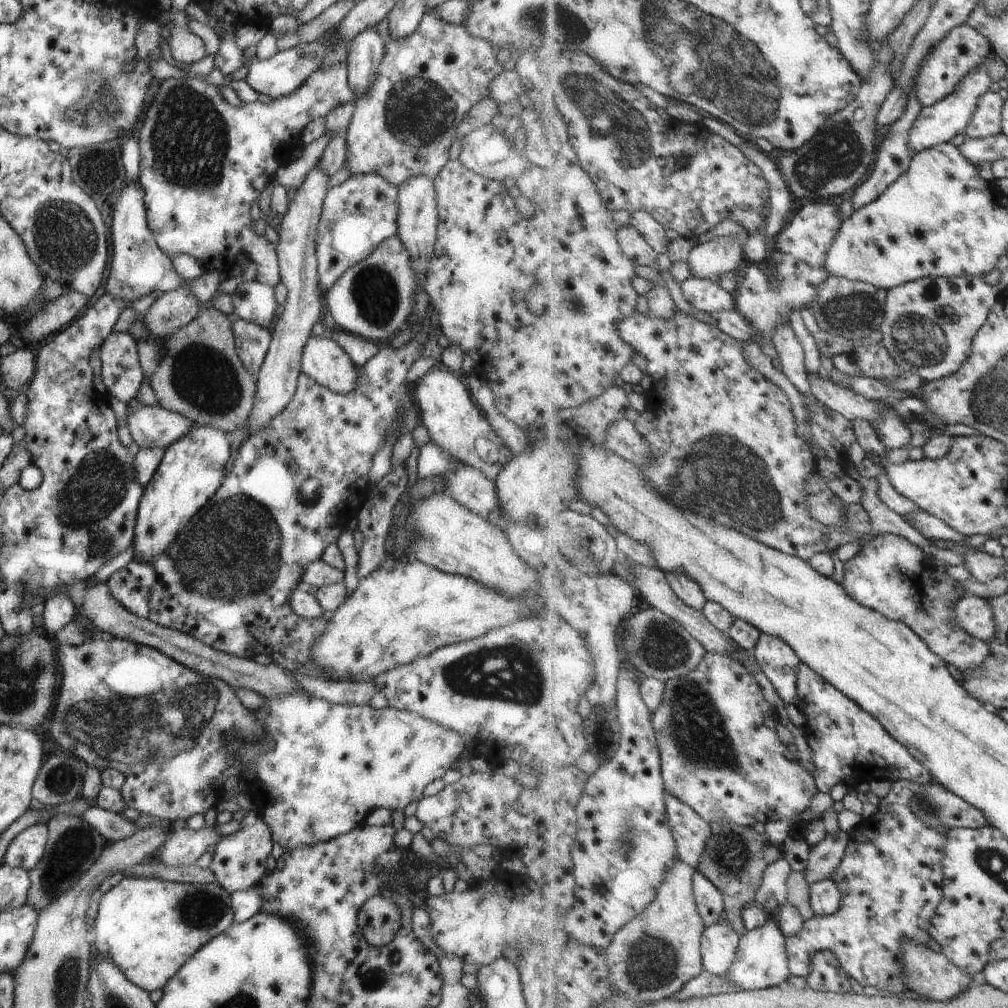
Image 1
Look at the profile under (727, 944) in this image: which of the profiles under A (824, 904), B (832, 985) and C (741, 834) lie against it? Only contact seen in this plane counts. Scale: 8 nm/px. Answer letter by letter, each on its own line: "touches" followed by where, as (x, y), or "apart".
A: apart
B: apart
C: touches (733, 927)

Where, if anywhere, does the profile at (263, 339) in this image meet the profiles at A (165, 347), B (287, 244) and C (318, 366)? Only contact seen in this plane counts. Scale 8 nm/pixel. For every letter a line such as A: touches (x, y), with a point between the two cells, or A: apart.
A: touches (238, 356)
B: touches (264, 355)
C: apart

